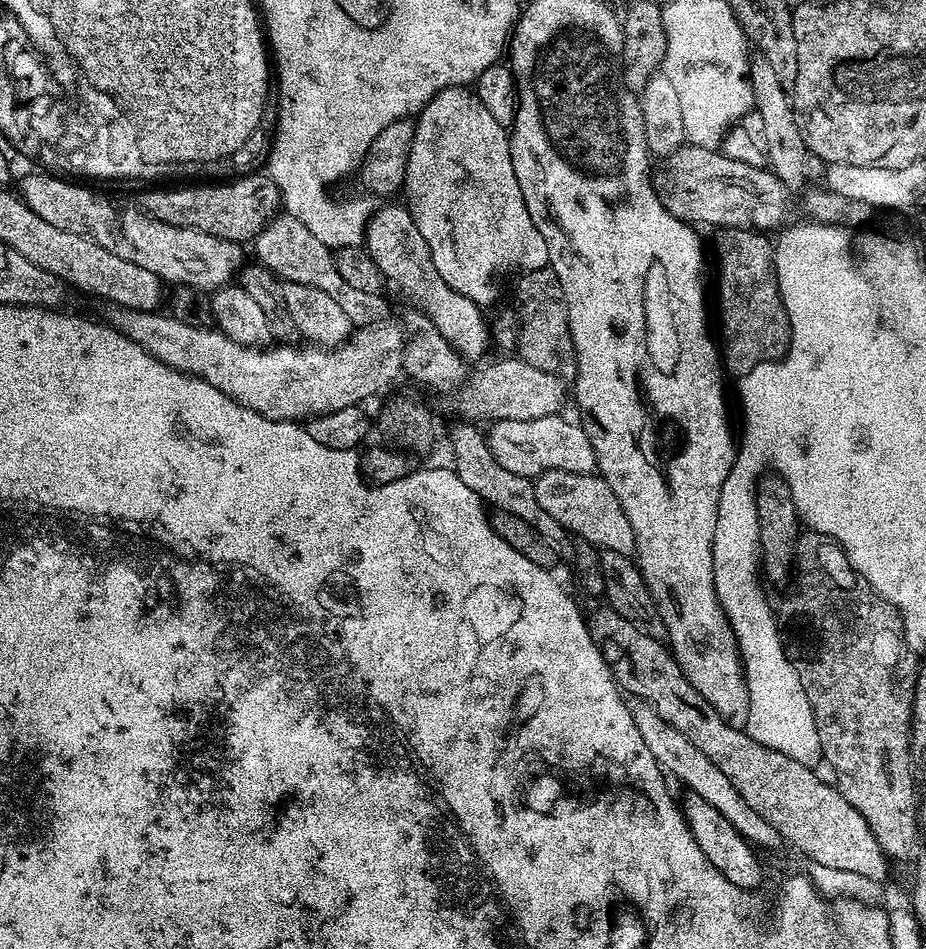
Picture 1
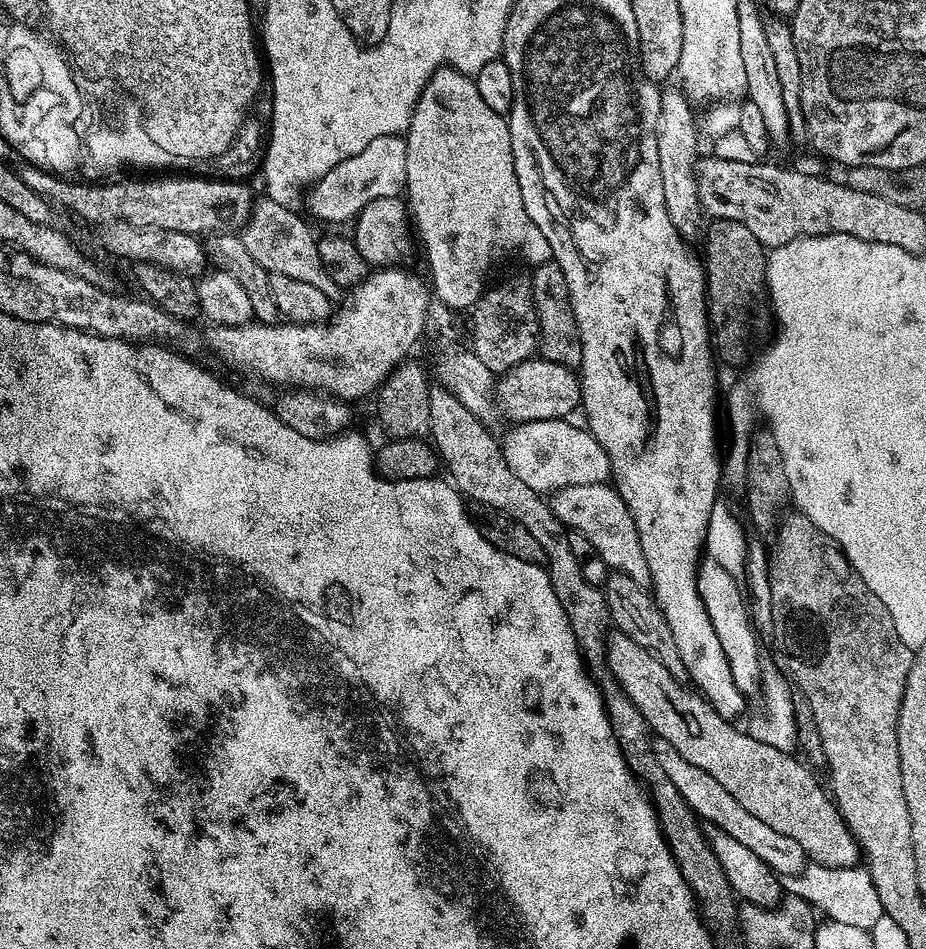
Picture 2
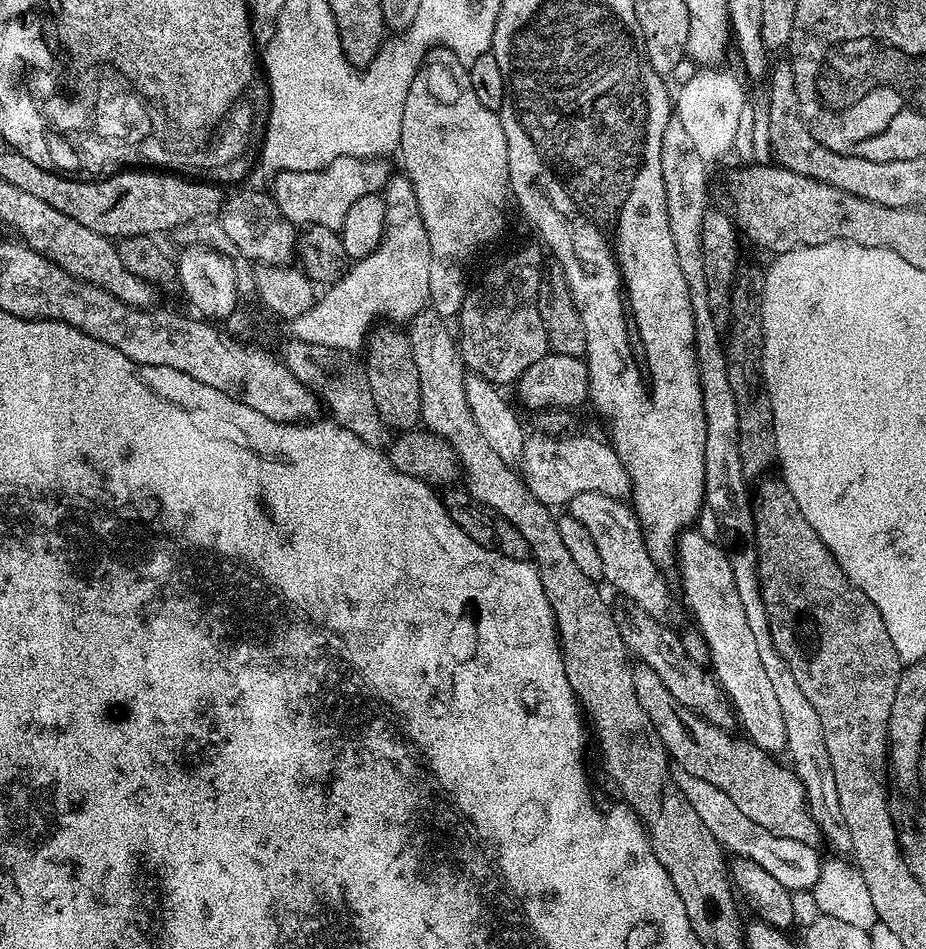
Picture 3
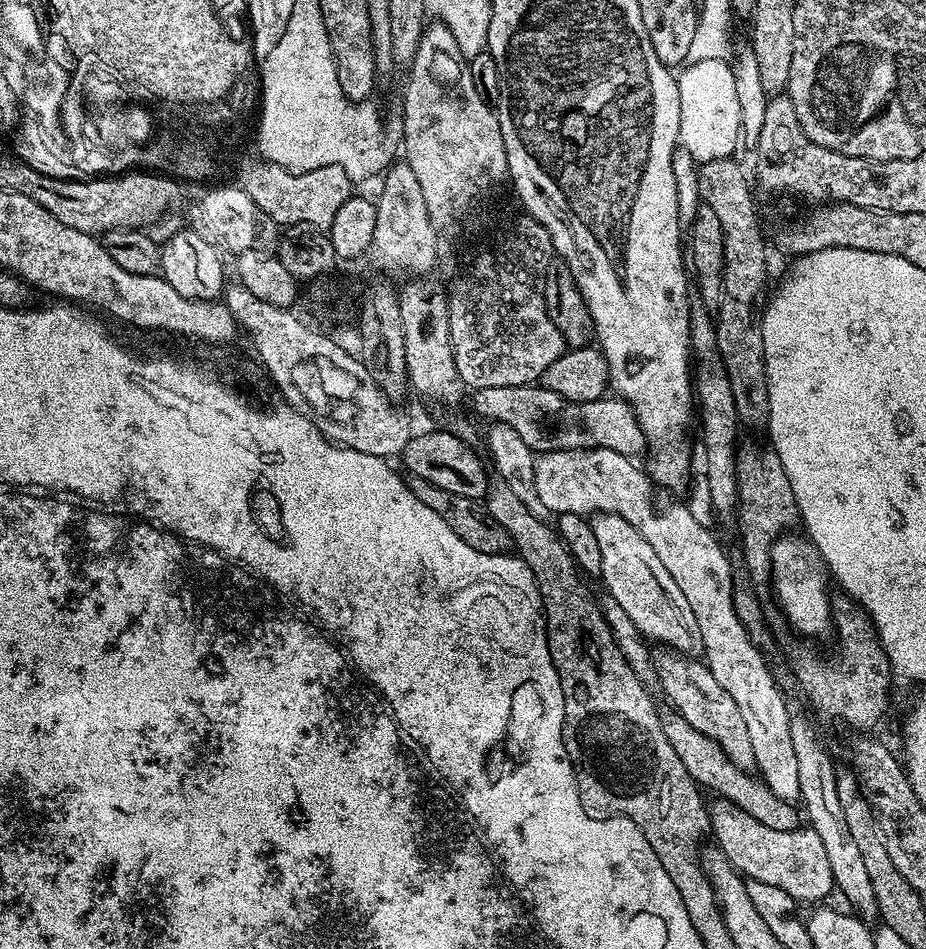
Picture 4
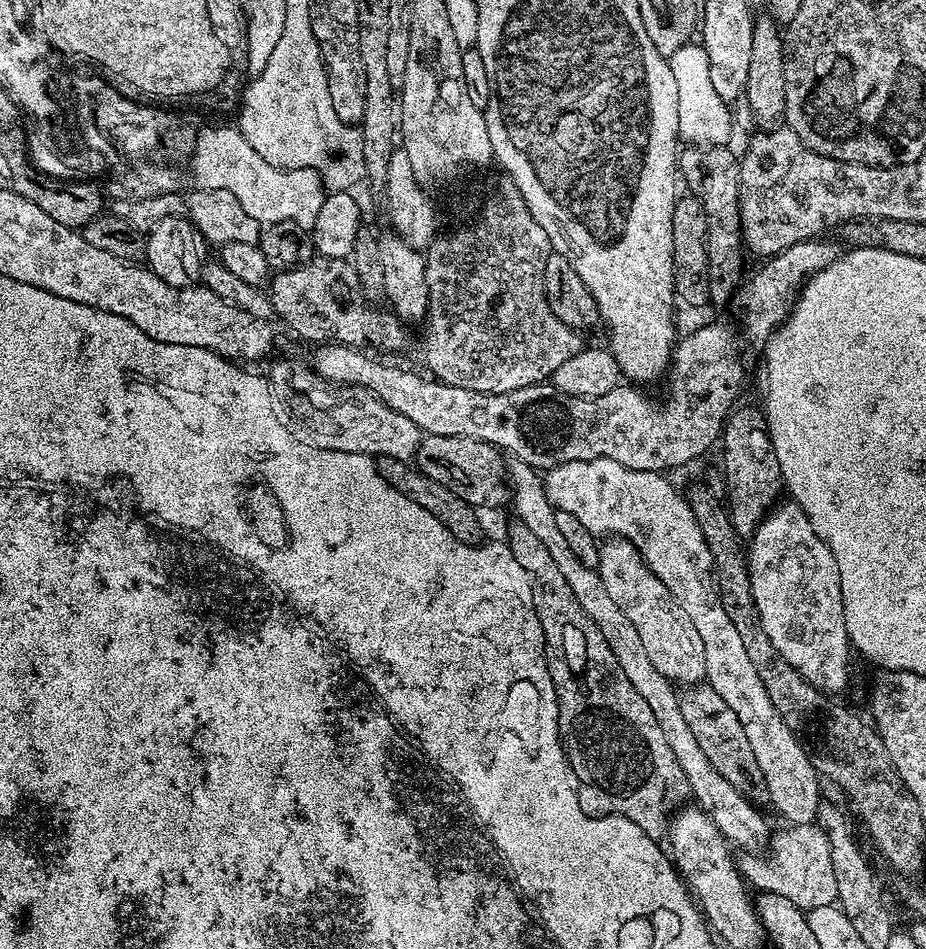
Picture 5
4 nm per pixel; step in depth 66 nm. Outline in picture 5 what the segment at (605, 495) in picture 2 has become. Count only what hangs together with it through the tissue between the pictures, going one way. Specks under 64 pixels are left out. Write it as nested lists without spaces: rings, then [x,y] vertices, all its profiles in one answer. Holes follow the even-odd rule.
[[[608,538],[600,544],[600,566],[602,586],[606,586],[606,594],[630,618],[634,630],[642,638],[642,646],[650,662],[667,680],[677,686],[696,686],[704,680],[706,670],[706,650],[702,646],[694,621],[678,606],[674,594],[650,570],[650,566],[642,558],[642,554],[628,540]]]

